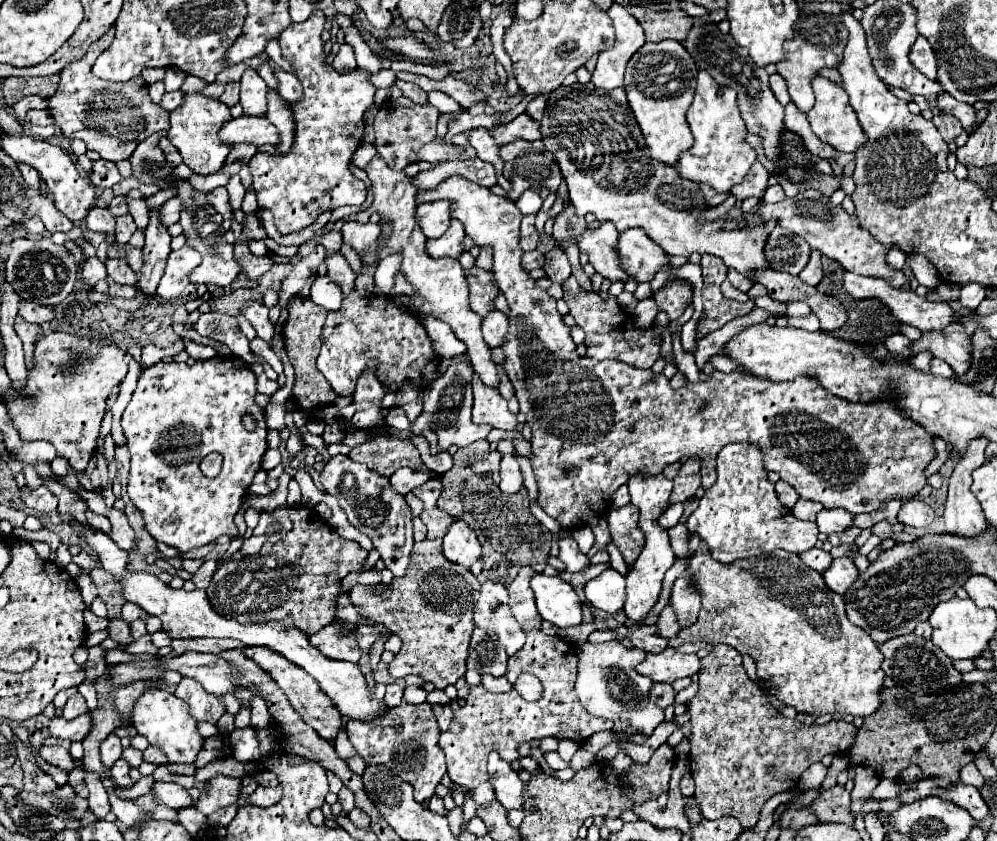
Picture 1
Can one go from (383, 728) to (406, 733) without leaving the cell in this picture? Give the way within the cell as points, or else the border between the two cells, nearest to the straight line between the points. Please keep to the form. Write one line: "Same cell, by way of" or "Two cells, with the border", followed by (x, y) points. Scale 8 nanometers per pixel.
Same cell, by way of (394, 736)

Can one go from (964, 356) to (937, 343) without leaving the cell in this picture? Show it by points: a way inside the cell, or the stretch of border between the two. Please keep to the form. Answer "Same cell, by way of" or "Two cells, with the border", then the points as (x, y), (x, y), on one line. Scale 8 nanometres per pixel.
Same cell, by way of (950, 351)

